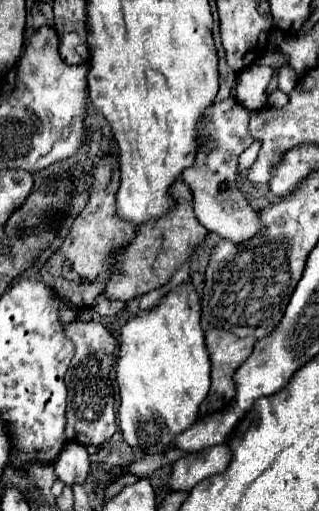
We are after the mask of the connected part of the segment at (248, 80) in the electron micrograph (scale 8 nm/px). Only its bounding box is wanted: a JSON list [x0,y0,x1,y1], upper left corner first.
[236,65,274,111]

